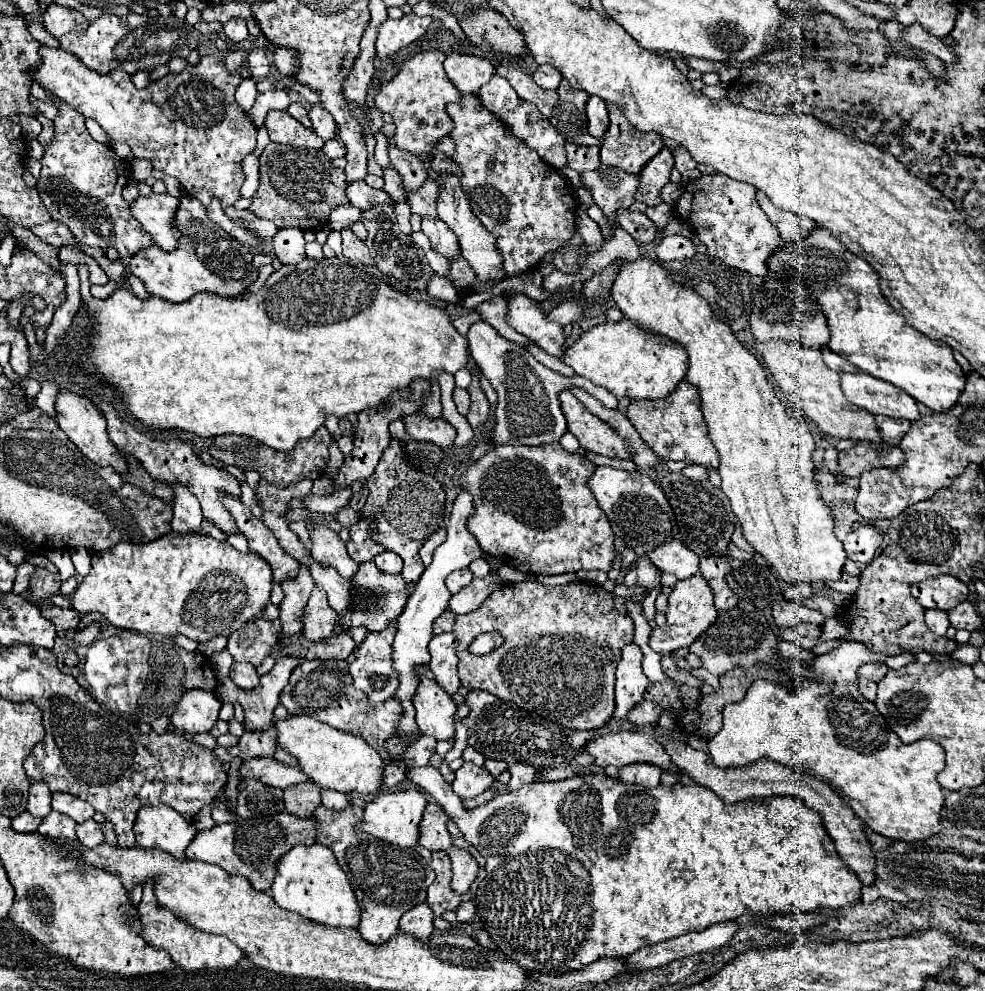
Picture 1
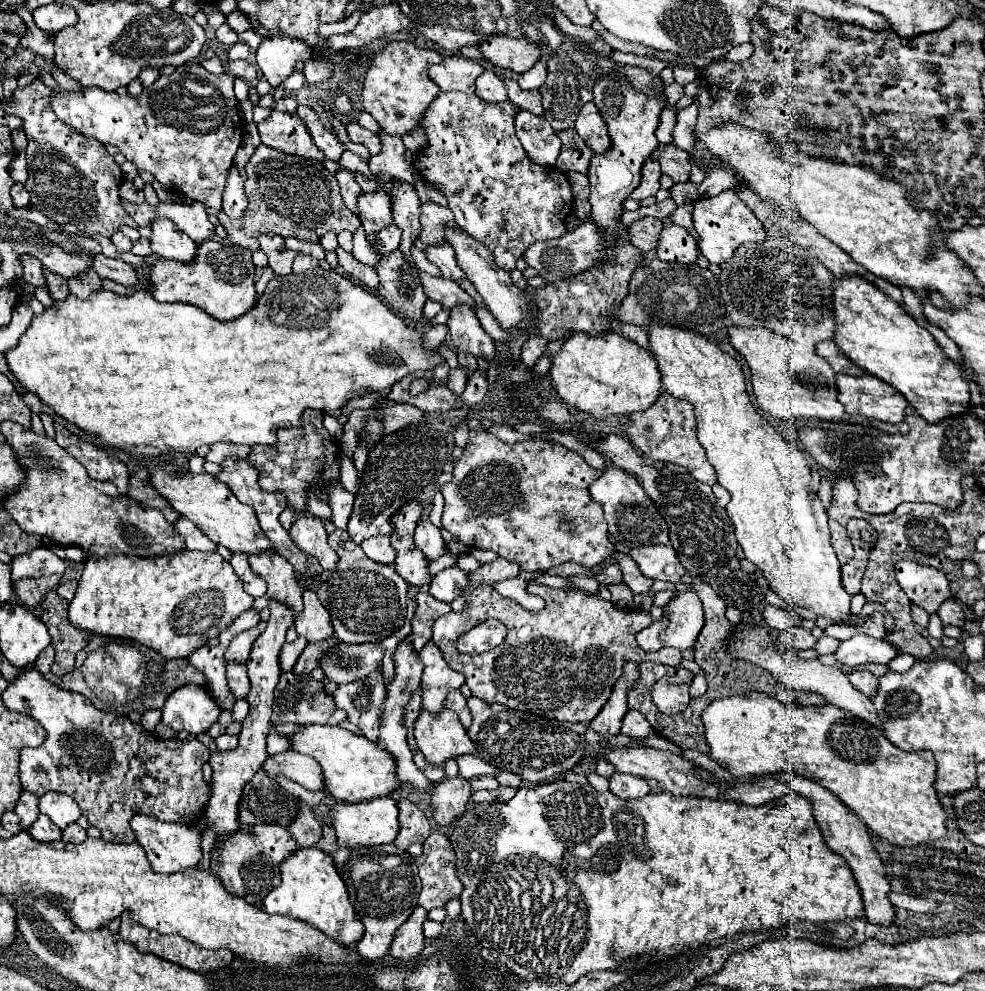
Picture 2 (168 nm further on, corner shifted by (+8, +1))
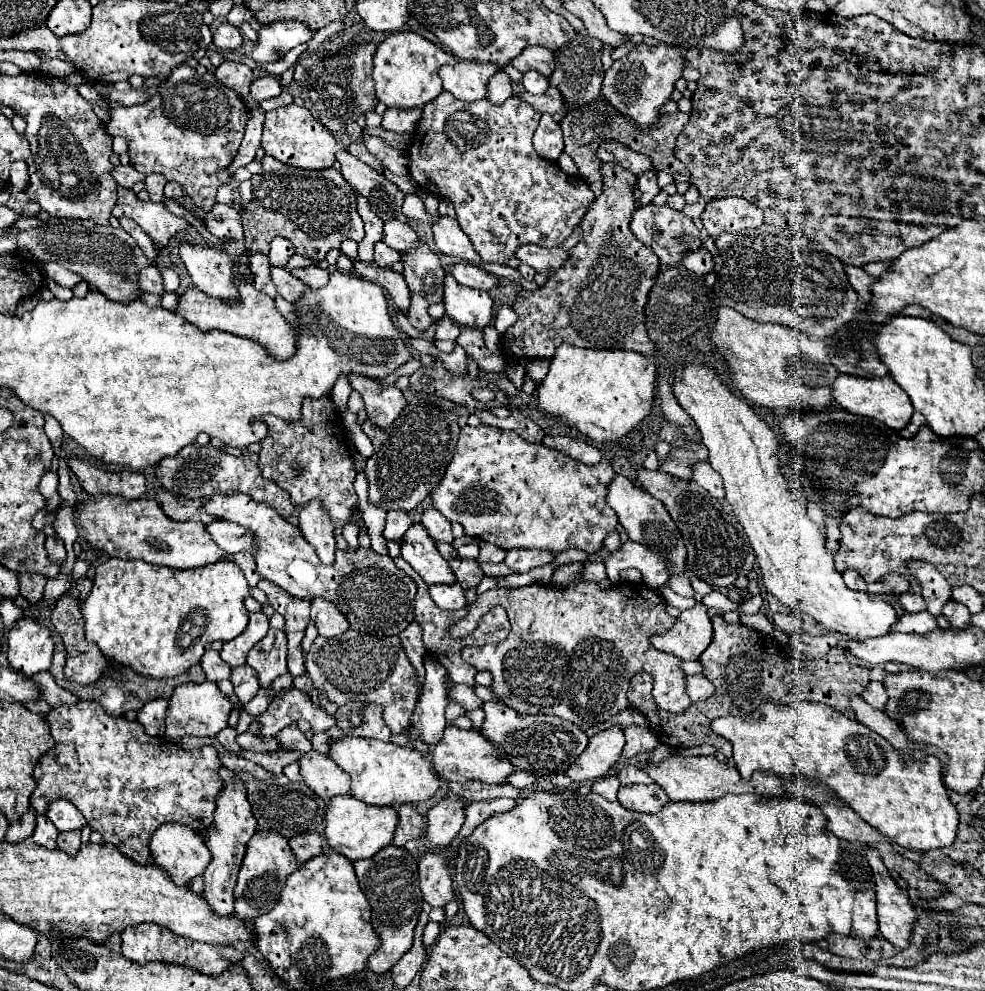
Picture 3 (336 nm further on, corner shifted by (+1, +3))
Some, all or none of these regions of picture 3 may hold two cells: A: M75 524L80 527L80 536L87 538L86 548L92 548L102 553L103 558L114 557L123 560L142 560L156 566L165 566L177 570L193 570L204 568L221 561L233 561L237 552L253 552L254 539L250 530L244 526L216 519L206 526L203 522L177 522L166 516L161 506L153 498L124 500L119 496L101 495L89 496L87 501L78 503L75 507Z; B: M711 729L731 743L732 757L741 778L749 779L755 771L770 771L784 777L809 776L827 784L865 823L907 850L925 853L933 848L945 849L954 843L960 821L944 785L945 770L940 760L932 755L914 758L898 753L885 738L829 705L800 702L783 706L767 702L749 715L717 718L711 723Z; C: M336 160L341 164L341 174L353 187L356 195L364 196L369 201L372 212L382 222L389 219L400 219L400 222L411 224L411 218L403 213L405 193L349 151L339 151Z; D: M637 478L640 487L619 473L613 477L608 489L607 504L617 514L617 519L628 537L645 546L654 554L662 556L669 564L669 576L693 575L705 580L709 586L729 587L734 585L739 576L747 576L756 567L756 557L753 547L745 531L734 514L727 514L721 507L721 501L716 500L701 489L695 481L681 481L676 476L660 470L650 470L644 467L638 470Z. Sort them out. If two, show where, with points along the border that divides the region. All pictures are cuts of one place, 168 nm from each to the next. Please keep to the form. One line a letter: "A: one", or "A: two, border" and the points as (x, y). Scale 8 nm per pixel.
A: two, border (206, 526), (205, 528), (209, 536), (226, 552), (232, 554)
B: one
C: one
D: two, border (639, 487), (664, 506), (680, 532), (685, 547), (685, 566), (688, 573)

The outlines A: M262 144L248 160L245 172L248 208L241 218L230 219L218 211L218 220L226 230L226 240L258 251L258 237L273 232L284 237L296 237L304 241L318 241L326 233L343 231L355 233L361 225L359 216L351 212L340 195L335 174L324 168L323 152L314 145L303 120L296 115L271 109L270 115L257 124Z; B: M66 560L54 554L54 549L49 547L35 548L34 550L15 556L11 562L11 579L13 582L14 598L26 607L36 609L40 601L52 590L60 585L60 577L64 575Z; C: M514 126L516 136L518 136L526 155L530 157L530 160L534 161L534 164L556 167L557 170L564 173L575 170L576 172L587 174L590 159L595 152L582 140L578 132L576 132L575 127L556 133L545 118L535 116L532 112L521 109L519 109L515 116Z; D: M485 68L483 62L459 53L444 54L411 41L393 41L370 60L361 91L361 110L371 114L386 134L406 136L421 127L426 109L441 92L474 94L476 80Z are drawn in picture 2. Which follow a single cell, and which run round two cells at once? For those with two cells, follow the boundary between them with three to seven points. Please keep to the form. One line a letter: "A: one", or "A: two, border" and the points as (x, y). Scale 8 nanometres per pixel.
A: two, border (262, 144), (265, 143), (287, 153), (321, 161)
B: two, border (59, 577), (56, 574), (23, 577), (13, 583)
C: two, border (557, 133), (560, 149), (554, 162), (555, 166)
D: two, border (444, 54), (437, 63), (434, 63), (427, 70), (429, 77), (441, 91)

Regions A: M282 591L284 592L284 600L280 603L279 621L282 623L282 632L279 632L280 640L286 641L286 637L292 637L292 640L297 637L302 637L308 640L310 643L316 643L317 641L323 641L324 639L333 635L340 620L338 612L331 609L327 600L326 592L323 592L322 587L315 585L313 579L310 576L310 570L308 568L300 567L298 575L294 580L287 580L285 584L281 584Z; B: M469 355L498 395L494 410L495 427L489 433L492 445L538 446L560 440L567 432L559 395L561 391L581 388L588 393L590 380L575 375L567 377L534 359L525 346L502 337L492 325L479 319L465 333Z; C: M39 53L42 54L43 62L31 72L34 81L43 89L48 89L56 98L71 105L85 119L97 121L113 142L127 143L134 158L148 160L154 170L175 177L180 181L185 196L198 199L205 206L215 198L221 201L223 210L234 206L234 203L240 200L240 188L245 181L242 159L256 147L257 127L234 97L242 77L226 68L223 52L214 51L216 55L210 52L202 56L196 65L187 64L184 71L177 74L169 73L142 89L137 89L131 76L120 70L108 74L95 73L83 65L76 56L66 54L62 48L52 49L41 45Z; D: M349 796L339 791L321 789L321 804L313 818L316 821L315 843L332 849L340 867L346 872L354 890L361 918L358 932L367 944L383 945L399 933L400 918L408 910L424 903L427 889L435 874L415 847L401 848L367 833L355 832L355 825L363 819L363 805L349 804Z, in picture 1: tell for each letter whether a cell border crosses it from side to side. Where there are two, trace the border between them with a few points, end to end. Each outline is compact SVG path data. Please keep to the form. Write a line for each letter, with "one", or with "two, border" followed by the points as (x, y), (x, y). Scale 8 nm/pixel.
A: two, border (315, 585), (304, 607), (301, 636)
B: one
C: one
D: two, border (320, 804), (334, 810), (343, 808), (348, 804)

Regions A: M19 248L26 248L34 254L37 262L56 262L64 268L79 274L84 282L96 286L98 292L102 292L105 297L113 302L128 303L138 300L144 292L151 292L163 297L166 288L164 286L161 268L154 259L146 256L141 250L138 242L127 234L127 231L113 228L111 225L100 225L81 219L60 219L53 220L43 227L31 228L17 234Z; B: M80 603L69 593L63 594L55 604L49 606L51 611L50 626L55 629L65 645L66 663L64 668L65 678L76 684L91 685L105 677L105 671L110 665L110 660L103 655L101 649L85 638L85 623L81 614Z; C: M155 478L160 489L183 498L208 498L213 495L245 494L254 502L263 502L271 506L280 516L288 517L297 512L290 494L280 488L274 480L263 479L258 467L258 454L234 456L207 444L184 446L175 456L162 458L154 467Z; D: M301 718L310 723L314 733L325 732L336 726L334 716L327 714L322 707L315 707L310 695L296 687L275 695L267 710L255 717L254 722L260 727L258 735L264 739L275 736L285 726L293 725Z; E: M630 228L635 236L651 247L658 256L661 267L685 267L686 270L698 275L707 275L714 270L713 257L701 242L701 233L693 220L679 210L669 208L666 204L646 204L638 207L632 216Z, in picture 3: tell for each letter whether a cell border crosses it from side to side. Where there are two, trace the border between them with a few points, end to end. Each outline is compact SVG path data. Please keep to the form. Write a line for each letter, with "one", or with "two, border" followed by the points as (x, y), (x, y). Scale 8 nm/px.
A: two, border (155, 264), (148, 265), (137, 275), (137, 284), (144, 290)
B: one
C: one
D: one
E: two, border (703, 248), (700, 247), (688, 252), (682, 258), (682, 266)

